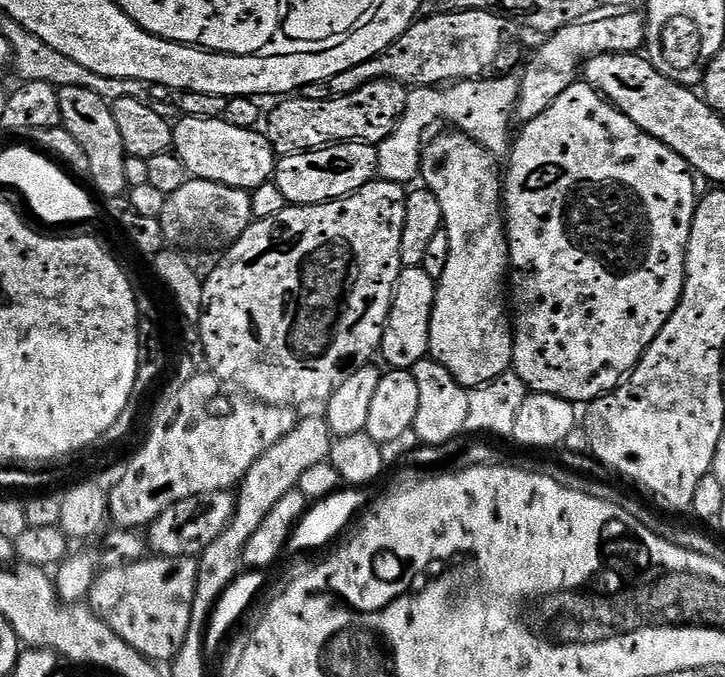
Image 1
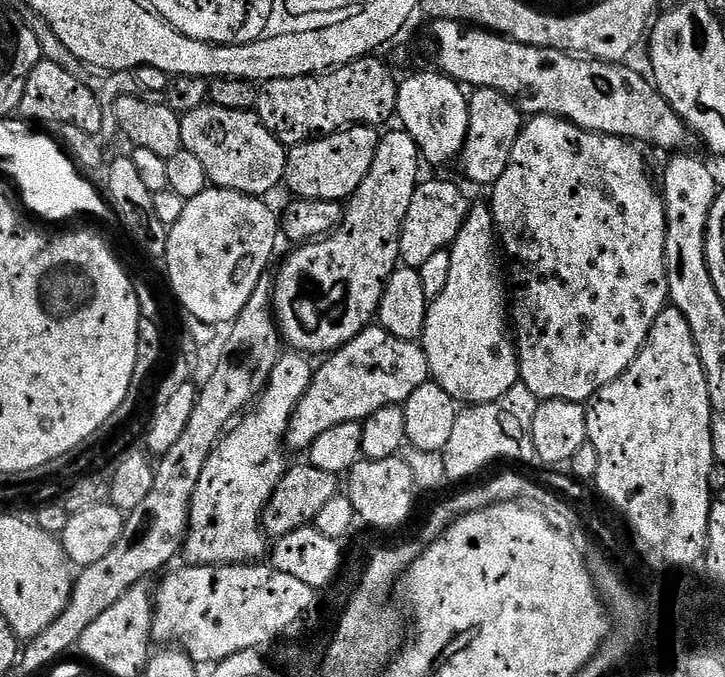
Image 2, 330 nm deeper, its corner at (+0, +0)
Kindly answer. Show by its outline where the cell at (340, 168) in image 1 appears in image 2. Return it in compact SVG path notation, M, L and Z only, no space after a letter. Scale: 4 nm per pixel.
M349 126L289 147L282 160L282 184L284 180L291 195L302 200L347 201L372 165L378 139L372 132L368 126Z

